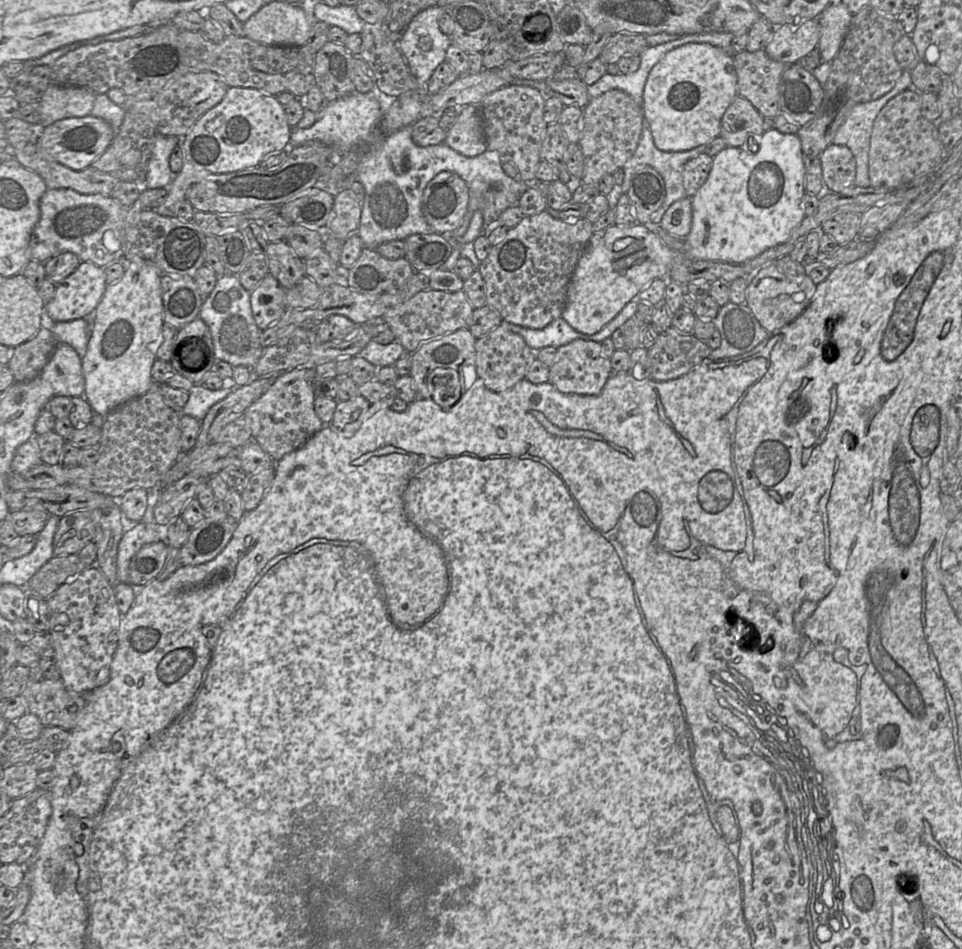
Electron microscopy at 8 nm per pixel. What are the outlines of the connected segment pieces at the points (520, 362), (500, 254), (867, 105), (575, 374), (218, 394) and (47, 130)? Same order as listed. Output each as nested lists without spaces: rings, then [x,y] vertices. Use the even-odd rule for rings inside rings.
[[[501,326],[487,332],[475,342],[476,371],[479,380],[493,392],[503,392],[513,388],[525,379],[526,372],[536,357],[525,340],[517,333]]]
[[[546,210],[536,215],[524,216],[518,225],[507,231],[506,236],[500,243],[492,246],[487,258],[483,260],[478,267],[478,271],[480,272],[485,283],[486,305],[496,310],[504,321],[530,329],[542,329],[553,320],[560,318],[567,303],[567,289],[572,275],[580,257],[582,256],[591,236],[594,233],[592,226],[593,223],[585,218],[581,218],[575,223],[563,222],[560,219],[555,219],[552,217]]]
[[[904,69],[895,86],[880,98],[858,103],[848,112],[836,130],[832,143],[847,146],[856,163],[856,187],[871,186],[869,178],[869,150],[874,121],[880,110],[897,94],[913,88],[910,70]]]
[[[582,339],[557,348],[555,361],[549,370],[549,383],[559,391],[587,396],[599,394],[612,375],[610,359],[605,356],[601,343]]]
[[[229,380],[219,390],[210,390],[203,385],[194,385],[189,391],[189,399],[180,412],[181,415],[189,415],[202,421],[210,408],[226,398],[235,390],[233,380]]]
[[[92,116],[71,117],[58,120],[38,129],[36,143],[52,159],[73,170],[82,170],[92,164],[111,144],[115,132],[103,119]]]

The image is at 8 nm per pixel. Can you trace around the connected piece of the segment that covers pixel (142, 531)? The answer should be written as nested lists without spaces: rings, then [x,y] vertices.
[[[128,523],[117,553],[117,577],[119,582],[129,582],[129,565],[133,556],[146,544],[167,541],[166,525],[158,523]]]

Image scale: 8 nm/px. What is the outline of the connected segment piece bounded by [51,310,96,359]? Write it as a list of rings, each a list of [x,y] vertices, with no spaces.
[[[93,310],[84,318],[71,321],[54,322],[51,329],[58,342],[72,346],[82,359],[87,351],[96,312]]]

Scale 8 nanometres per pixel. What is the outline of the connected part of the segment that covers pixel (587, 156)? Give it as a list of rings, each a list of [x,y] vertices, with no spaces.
[[[608,90],[590,99],[583,108],[581,135],[578,141],[584,156],[584,171],[580,183],[597,185],[604,175],[622,169],[638,146],[643,121],[642,106],[622,90]]]

